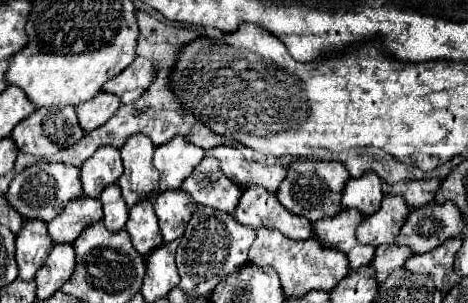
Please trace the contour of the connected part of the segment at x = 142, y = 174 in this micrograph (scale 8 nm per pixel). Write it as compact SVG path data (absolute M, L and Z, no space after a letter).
M132 135L120 149L124 173L118 179L118 185L122 187L122 195L128 207L156 191L158 171L152 165L154 149L154 143L146 135Z

